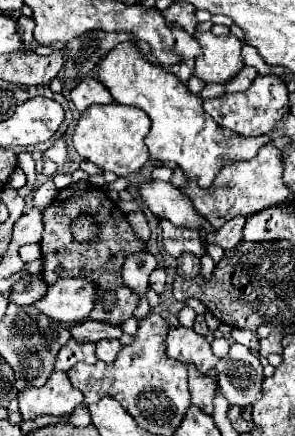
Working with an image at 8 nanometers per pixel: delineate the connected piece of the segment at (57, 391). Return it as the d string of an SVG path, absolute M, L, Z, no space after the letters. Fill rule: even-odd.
M53 371L43 387L23 389L17 399L23 419L33 419L39 415L69 417L73 409L83 403L83 393L71 385L67 373Z

